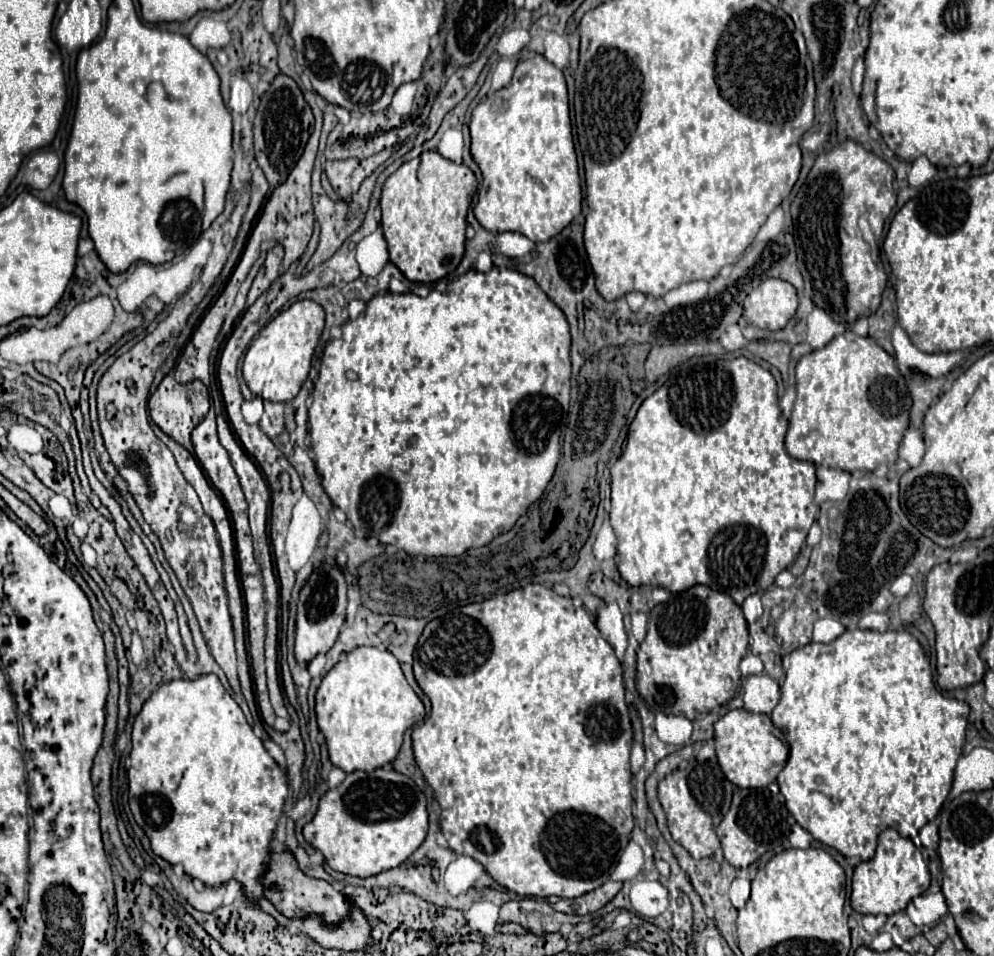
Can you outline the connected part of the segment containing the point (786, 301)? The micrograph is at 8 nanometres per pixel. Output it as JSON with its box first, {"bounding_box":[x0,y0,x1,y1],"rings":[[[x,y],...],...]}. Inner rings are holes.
{"bounding_box":[744,279,798,331],"rings":[[[766,279],[744,301],[744,313],[752,325],[778,331],[794,317],[798,307],[796,289],[784,279]]]}

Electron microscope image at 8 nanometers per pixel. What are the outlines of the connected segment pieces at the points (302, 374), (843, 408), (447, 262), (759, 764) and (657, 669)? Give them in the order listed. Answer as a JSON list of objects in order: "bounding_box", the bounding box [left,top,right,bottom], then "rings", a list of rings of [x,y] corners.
[{"bounding_box":[242,299,324,403],"rings":[[[310,299],[296,301],[288,309],[280,311],[250,343],[242,373],[250,391],[264,401],[286,403],[294,399],[308,377],[312,355],[324,329],[324,309]]]},{"bounding_box":[786,331,912,471],"rings":[[[846,331],[838,337],[834,337],[824,349],[818,349],[818,351],[812,351],[810,355],[804,355],[798,365],[796,365],[796,403],[794,403],[794,411],[792,411],[792,417],[790,417],[790,427],[788,427],[788,433],[786,433],[786,449],[792,457],[796,459],[802,459],[802,461],[810,461],[814,465],[832,465],[832,467],[838,467],[838,469],[844,469],[844,471],[874,471],[880,463],[894,463],[898,459],[898,447],[900,447],[900,441],[904,437],[904,431],[908,429],[910,425],[910,407],[912,407],[912,399],[910,399],[910,393],[908,393],[908,385],[906,385],[906,379],[900,377],[900,371],[894,363],[894,359],[872,339],[872,337],[858,337],[856,333],[852,331]]]},{"bounding_box":[382,151,476,283],"rings":[[[424,151],[420,157],[398,167],[382,189],[382,229],[390,251],[390,261],[414,283],[434,283],[452,273],[465,251],[466,213],[476,193],[476,175],[464,165],[444,159],[438,151]]]},{"bounding_box":[714,709,788,789],"rings":[[[732,709],[714,723],[718,765],[724,771],[726,779],[736,787],[758,789],[776,781],[788,759],[788,745],[784,740],[784,733],[772,725],[772,719],[768,715],[750,713],[746,709]]]},{"bounding_box":[636,585,748,719],"rings":[[[694,585],[682,593],[670,595],[666,603],[656,605],[648,615],[648,633],[638,649],[638,679],[636,689],[650,711],[670,715],[684,715],[696,719],[710,709],[730,701],[740,681],[740,659],[748,653],[748,623],[742,609],[730,595],[710,589],[708,585]]]}]

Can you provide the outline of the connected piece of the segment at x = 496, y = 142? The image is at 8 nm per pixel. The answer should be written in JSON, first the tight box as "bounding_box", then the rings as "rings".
{"bounding_box":[470,55,582,243],"rings":[[[542,55],[518,61],[512,83],[496,91],[492,97],[482,101],[472,111],[470,149],[484,179],[478,191],[478,203],[474,207],[474,215],[486,231],[492,233],[516,231],[526,235],[534,243],[548,241],[550,237],[558,235],[566,225],[570,225],[570,221],[576,215],[580,215],[582,189],[570,131],[572,127],[568,115],[568,91],[564,75]]]}

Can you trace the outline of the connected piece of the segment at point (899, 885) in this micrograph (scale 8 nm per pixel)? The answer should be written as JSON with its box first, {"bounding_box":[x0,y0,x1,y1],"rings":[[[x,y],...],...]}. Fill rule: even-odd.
{"bounding_box":[850,829,930,915],"rings":[[[884,829],[878,841],[876,855],[870,861],[856,865],[852,877],[852,895],[850,905],[856,913],[870,915],[892,915],[896,911],[906,909],[906,905],[922,895],[930,887],[930,871],[922,859],[922,853],[916,845],[902,837],[896,829]]]}

